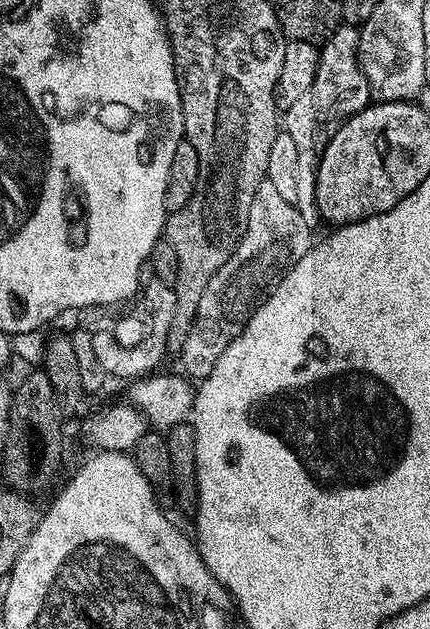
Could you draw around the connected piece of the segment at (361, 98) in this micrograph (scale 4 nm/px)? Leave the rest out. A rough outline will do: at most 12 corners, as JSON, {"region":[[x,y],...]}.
{"region":[[359,31],[322,43],[313,84],[285,111],[304,163],[372,101]]}

